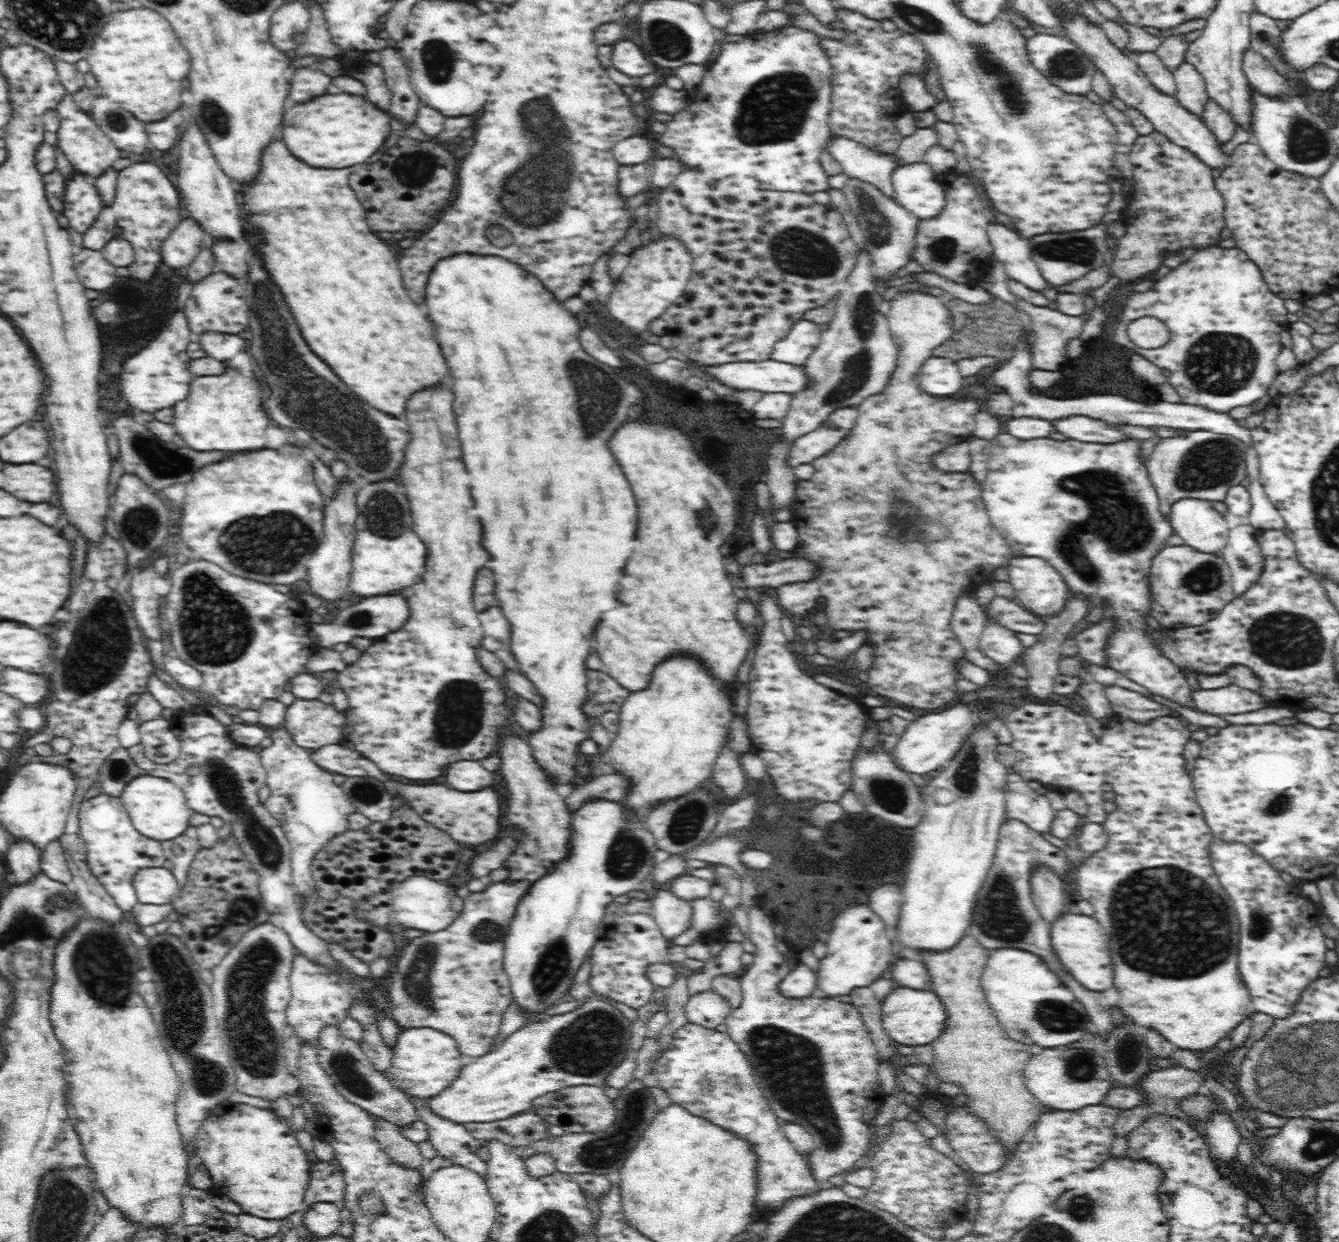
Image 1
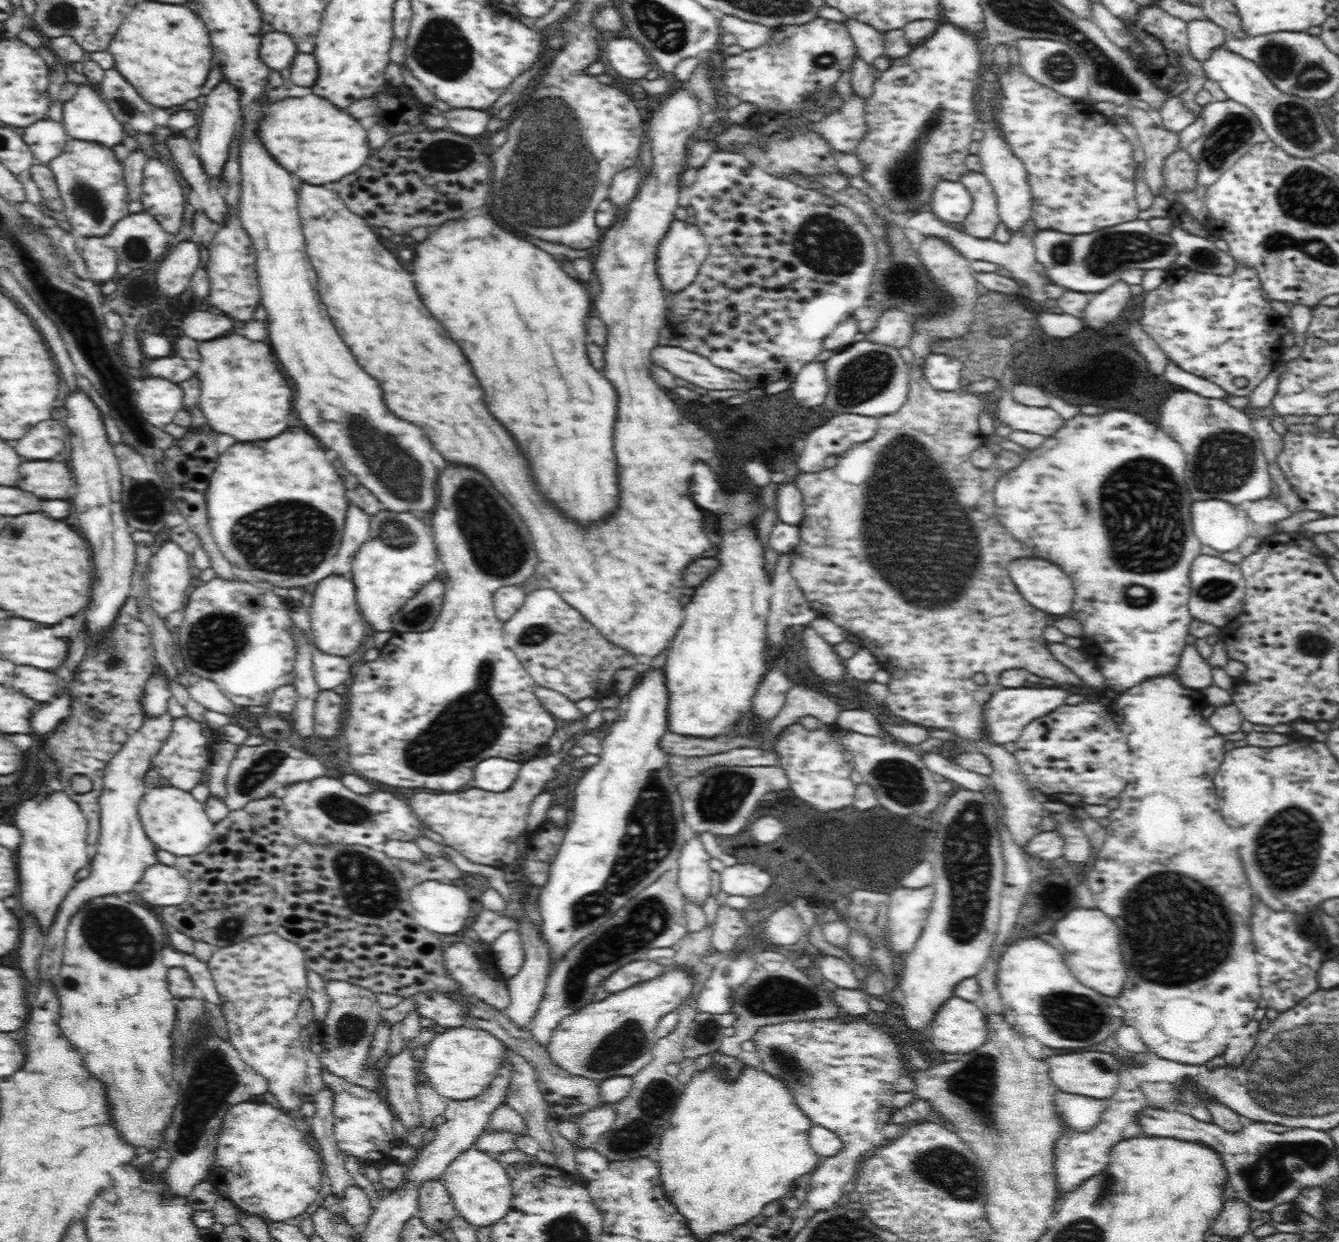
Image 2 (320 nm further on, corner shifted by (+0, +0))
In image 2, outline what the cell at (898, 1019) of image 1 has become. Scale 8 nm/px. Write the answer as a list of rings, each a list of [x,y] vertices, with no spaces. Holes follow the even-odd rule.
[[[959,997],[940,1006],[930,1025],[930,1042],[944,1053],[968,1055],[987,1041],[987,1016],[976,1004]]]

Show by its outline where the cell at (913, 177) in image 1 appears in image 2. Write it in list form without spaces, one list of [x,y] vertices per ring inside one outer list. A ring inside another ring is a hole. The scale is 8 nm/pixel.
[[[939,181],[930,195],[930,207],[940,220],[962,222],[971,211],[971,194],[961,182]]]

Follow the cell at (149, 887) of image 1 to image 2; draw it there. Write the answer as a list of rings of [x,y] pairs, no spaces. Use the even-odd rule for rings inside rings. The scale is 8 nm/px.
[[[156,863],[149,866],[135,885],[135,891],[142,896],[146,904],[152,904],[152,910],[161,907],[174,907],[186,902],[190,892],[189,880],[174,866]]]

